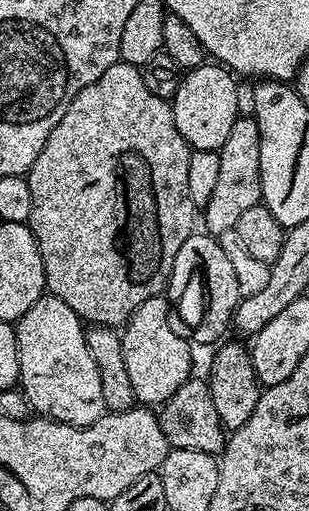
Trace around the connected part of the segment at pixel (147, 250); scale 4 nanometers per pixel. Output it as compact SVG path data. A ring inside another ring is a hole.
M120 60L107 67L95 83L83 87L79 95L67 107L63 119L51 131L47 143L43 143L43 151L35 159L35 163L29 169L27 180L31 187L31 215L27 222L31 232L35 235L35 243L39 247L39 255L43 259L43 271L45 272L45 287L52 296L63 299L71 311L80 315L82 322L95 325L108 325L121 327L129 322L133 313L147 299L164 294L169 284L169 276L175 263L175 255L179 255L179 247L190 235L195 232L193 225L193 212L195 206L191 195L187 191L187 163L189 162L190 147L179 135L173 118L173 106L170 102L159 99L143 84L143 75L136 65L128 65Z

